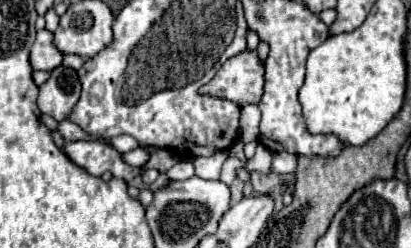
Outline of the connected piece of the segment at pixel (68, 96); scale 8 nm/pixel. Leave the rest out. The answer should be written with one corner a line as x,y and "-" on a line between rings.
56,67
50,73
50,79
40,85
38,107
44,115
54,117
56,121
64,121
70,117
70,111
78,103
80,97
80,81
74,69

